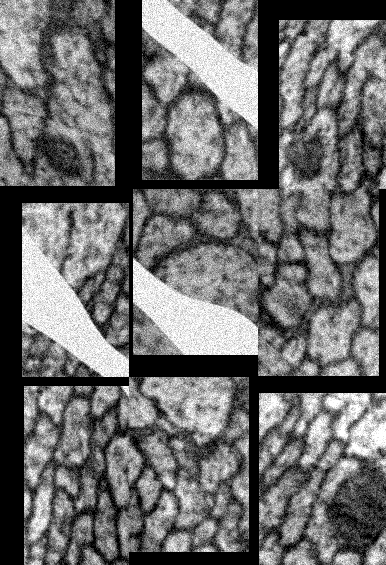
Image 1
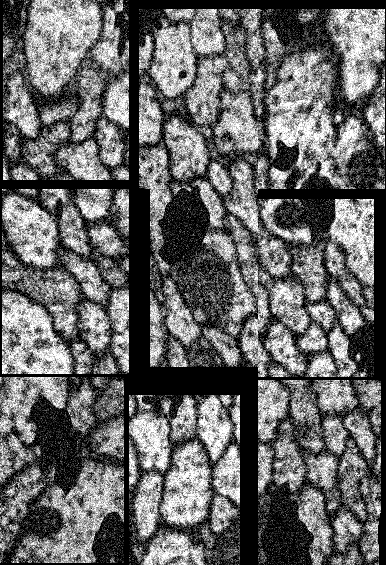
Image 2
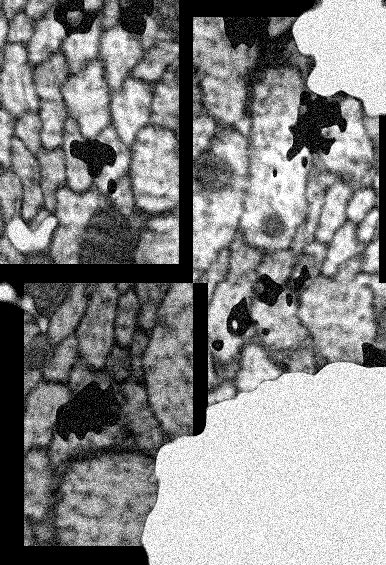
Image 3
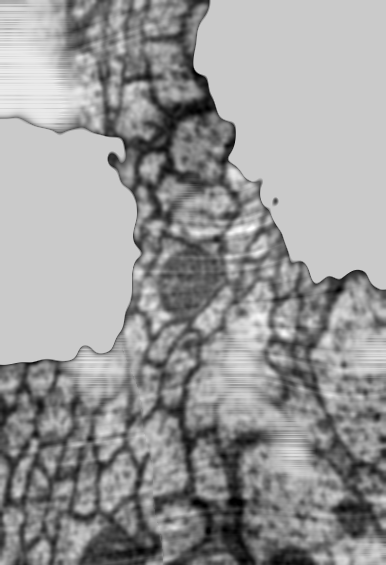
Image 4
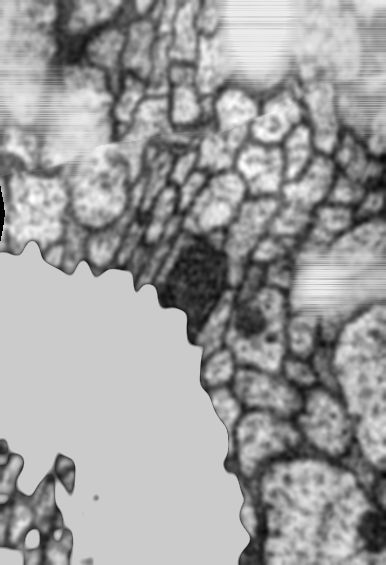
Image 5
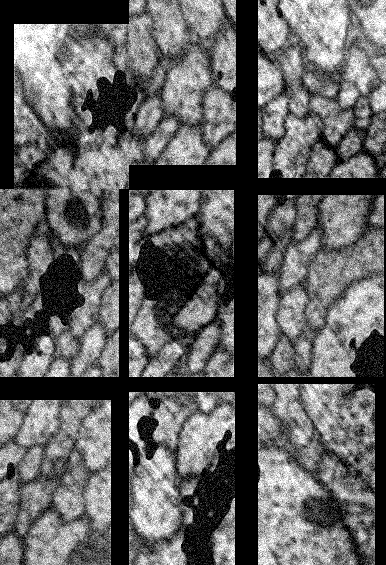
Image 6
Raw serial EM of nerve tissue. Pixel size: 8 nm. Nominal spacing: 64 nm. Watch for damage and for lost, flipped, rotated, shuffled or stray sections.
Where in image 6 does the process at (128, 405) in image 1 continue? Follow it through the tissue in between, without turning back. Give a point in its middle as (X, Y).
(114, 359)

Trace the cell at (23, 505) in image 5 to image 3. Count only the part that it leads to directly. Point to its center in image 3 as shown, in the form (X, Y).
(27, 169)

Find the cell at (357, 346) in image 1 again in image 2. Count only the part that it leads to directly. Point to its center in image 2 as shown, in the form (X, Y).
(151, 165)

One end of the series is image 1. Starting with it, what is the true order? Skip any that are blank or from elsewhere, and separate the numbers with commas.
1, 5, 4, 3, 2, 6

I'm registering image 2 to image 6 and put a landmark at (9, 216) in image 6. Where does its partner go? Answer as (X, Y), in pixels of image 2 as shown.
(367, 221)

